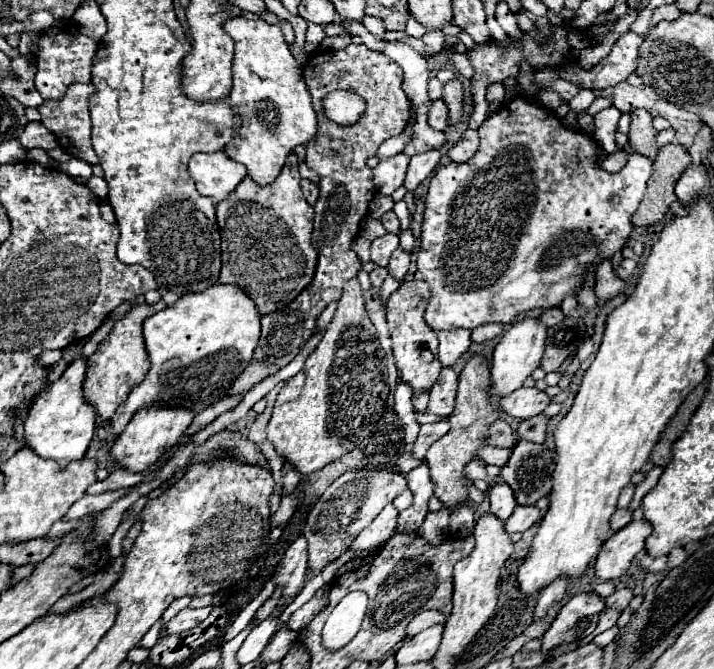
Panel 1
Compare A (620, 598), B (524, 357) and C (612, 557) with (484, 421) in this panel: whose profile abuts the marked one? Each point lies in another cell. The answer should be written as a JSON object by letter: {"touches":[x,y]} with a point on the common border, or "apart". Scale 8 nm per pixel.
{"A":"apart","B":{"touches":[489,383]},"C":"apart"}

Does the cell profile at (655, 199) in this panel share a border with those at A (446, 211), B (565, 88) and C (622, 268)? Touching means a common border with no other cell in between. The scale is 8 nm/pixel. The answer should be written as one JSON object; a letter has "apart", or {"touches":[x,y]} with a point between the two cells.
{"A":{"touches":[643,197]},"B":"apart","C":"apart"}

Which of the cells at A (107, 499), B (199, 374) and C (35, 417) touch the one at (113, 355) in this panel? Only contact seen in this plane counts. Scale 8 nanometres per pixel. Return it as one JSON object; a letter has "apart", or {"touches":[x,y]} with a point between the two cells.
{"A":"apart","B":{"touches":[146,372]},"C":{"touches":[83,391]}}

